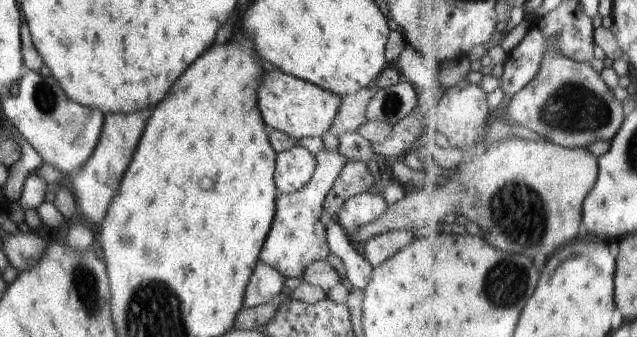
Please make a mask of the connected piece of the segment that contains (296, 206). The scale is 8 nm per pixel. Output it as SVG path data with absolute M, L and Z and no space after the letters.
M323 148L316 155L316 170L312 180L292 194L279 194L276 198L275 217L266 236L264 246L258 254L259 262L276 268L285 279L302 279L306 267L314 261L323 261L331 253L328 248L326 227L320 221L323 210L323 202L331 191L334 182L338 178L346 158L338 149L326 150Z

